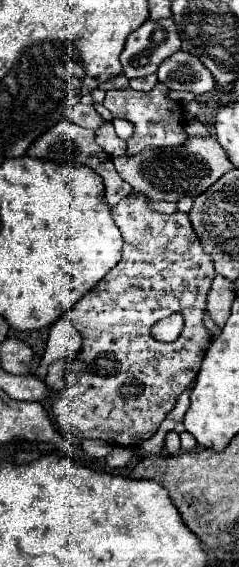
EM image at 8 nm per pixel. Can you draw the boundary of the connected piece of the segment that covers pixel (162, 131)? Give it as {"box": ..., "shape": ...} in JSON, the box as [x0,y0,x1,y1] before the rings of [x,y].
{"box":[103,83,187,153],"shape":[[[157,83],[153,91],[149,93],[139,93],[133,89],[123,89],[123,91],[107,91],[107,97],[103,105],[113,113],[113,117],[125,119],[133,123],[135,131],[127,141],[127,153],[137,153],[145,147],[177,147],[185,143],[187,133],[185,133],[185,121],[183,121],[183,105],[177,101],[171,101],[167,97],[169,87],[163,83]]]}

